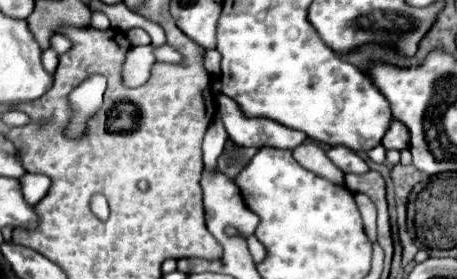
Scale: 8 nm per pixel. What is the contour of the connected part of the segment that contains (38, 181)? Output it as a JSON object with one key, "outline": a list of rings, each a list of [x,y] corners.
{"outline":[[[25,174],[19,178],[23,198],[27,198],[29,204],[37,204],[49,190],[49,178],[41,174]]]}

